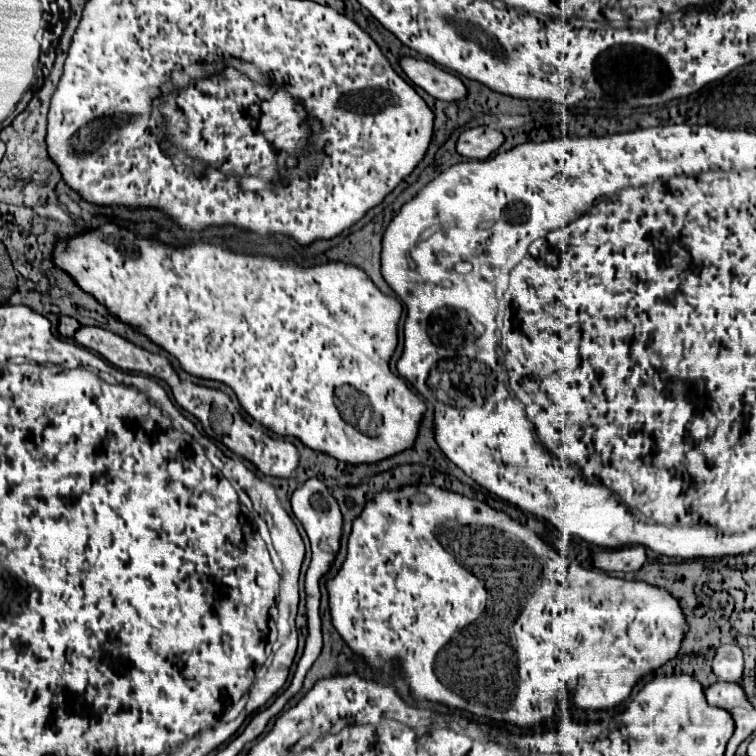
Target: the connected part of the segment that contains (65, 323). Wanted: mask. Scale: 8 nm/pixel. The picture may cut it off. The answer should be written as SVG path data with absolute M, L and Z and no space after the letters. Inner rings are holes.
M60 316L60 324L58 324L58 332L66 338L72 338L74 332L80 328L80 322L70 318L70 316Z

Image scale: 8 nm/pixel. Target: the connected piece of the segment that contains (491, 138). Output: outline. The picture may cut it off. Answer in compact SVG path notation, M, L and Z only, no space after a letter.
M476 126L464 130L456 142L456 150L474 160L486 160L504 144L504 134L490 126Z

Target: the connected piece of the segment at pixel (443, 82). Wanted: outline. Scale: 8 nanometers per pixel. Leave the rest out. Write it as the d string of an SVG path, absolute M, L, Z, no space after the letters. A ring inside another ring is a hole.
M402 58L400 64L402 64L406 76L416 86L420 86L422 90L426 90L430 96L434 96L438 100L458 102L458 100L464 100L468 96L468 90L458 76L438 68L436 64L432 64L428 60Z

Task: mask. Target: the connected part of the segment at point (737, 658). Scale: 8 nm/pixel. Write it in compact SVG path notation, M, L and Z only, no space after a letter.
M734 644L720 646L716 650L712 670L718 676L718 680L726 682L740 682L742 670L744 670L744 660L742 660L742 650Z

